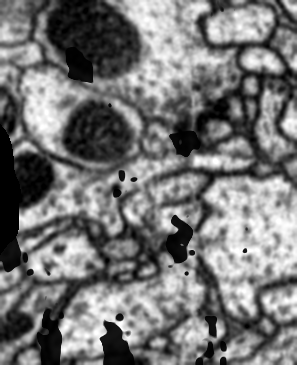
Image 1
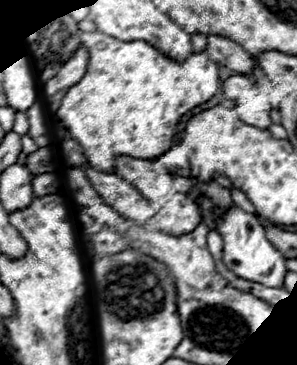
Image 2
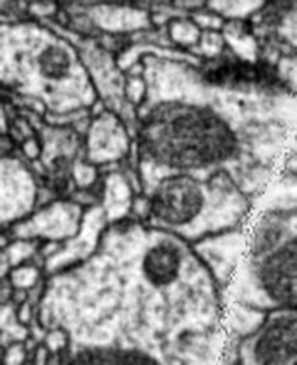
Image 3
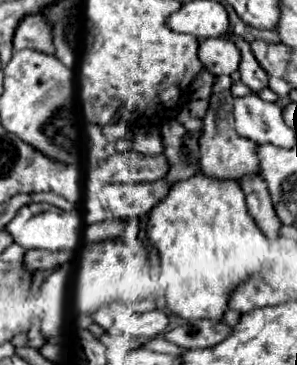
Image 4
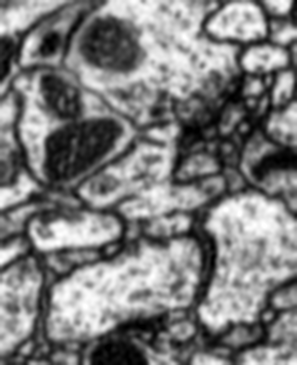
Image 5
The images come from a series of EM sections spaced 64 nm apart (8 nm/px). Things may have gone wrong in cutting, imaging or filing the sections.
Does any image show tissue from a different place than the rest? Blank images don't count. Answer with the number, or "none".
3

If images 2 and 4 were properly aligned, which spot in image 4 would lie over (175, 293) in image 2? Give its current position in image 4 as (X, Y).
(49, 148)

